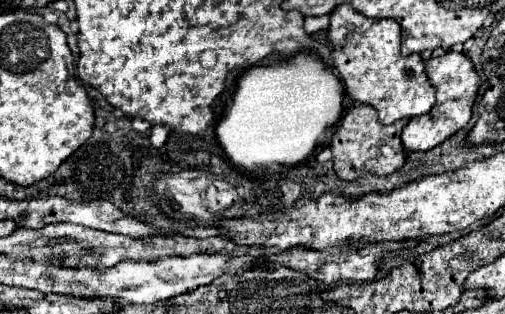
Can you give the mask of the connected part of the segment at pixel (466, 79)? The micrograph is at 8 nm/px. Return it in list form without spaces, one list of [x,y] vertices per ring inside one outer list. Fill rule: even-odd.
[[[447,52],[439,58],[431,58],[425,62],[427,64],[427,76],[431,80],[431,84],[437,88],[437,102],[431,108],[431,112],[411,118],[409,124],[403,128],[401,140],[407,152],[415,152],[415,150],[431,150],[439,144],[443,144],[449,136],[453,136],[455,132],[463,130],[469,120],[471,120],[471,110],[473,110],[473,102],[477,98],[481,80],[469,60],[467,54],[459,54],[459,52]]]

